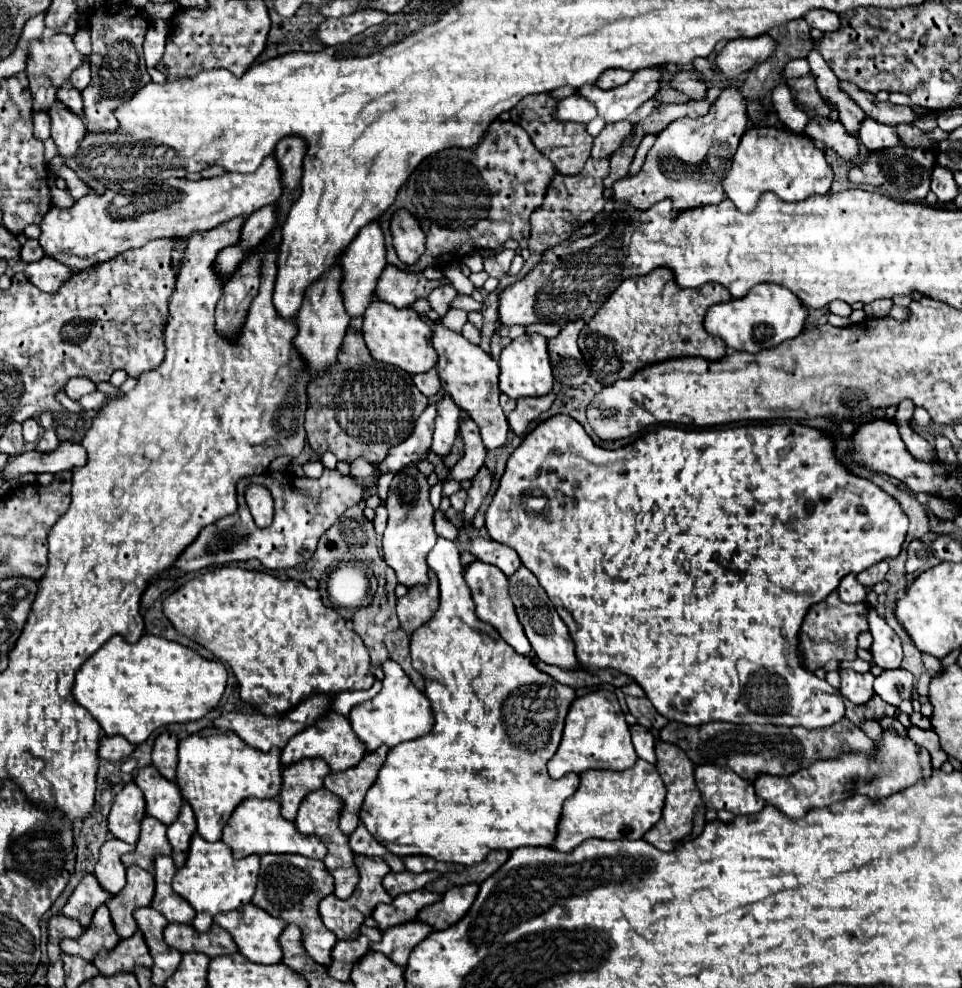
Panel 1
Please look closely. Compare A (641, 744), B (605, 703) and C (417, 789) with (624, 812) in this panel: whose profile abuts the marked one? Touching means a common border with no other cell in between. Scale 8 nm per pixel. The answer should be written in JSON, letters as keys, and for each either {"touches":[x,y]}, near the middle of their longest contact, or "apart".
{"A":{"touches":[646,761]},"B":{"touches":[608,769]},"C":{"touches":[562,808]}}

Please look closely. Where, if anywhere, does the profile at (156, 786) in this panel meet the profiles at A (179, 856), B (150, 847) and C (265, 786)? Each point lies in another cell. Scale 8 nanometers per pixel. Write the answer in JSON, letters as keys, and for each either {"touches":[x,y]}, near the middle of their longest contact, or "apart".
{"A":{"touches":[177,815]},"B":{"touches":[157,819]},"C":{"touches":[180,790]}}

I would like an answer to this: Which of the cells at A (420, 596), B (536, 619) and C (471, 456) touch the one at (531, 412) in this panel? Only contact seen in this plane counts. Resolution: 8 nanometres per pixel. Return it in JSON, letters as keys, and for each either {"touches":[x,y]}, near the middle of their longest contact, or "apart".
{"A":"apart","B":"apart","C":"apart"}

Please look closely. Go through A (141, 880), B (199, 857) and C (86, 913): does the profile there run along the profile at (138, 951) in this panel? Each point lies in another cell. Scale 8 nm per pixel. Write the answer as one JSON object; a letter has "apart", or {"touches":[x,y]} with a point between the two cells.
{"A":{"touches":[130,936]},"B":"apart","C":"apart"}

